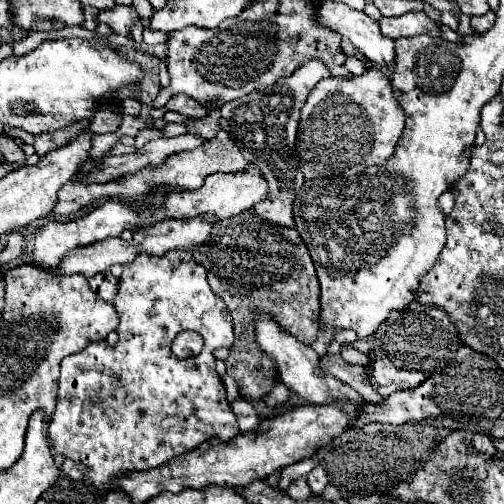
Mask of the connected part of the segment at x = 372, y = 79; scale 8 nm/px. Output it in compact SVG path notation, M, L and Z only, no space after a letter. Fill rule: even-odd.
M367 69L361 77L353 79L335 79L335 77L321 79L309 93L307 103L301 107L295 157L299 161L299 167L303 169L305 179L357 175L371 165L387 163L401 137L403 125L405 125L403 111L399 111L399 103L393 97L391 83L379 69Z

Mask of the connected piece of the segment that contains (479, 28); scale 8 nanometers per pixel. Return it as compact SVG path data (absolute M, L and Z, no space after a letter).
M489 11L489 13L481 15L481 17L471 17L471 29L473 29L475 33L485 33L485 31L489 31L493 23L495 23L495 13L493 13L493 11Z

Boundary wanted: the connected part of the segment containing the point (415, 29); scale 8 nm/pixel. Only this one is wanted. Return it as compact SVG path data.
M411 11L411 13L405 13L401 17L381 17L379 27L381 27L381 33L389 39L411 37L417 33L429 33L429 35L439 37L439 25L435 25L421 11Z

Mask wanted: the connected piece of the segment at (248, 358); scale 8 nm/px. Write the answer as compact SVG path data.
M249 209L231 219L215 221L205 243L191 253L195 261L207 269L211 289L217 297L225 299L233 315L235 343L225 359L227 373L235 379L241 397L261 399L277 383L277 367L273 357L257 343L255 317L259 313L269 315L305 345L311 345L317 337L315 317L319 317L319 281L309 251L297 229L273 225Z

